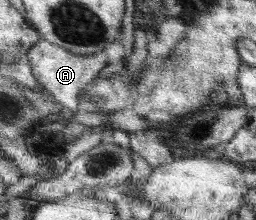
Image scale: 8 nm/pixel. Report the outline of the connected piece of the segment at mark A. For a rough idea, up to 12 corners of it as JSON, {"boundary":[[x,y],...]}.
{"boundary":[[43,38],[26,56],[37,82],[74,113],[106,66]]}

